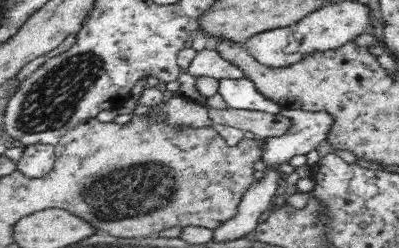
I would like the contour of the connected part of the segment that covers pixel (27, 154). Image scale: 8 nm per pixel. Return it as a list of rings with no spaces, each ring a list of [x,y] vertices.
[[[30,145],[23,147],[16,162],[17,169],[30,178],[46,176],[55,163],[55,145]]]

